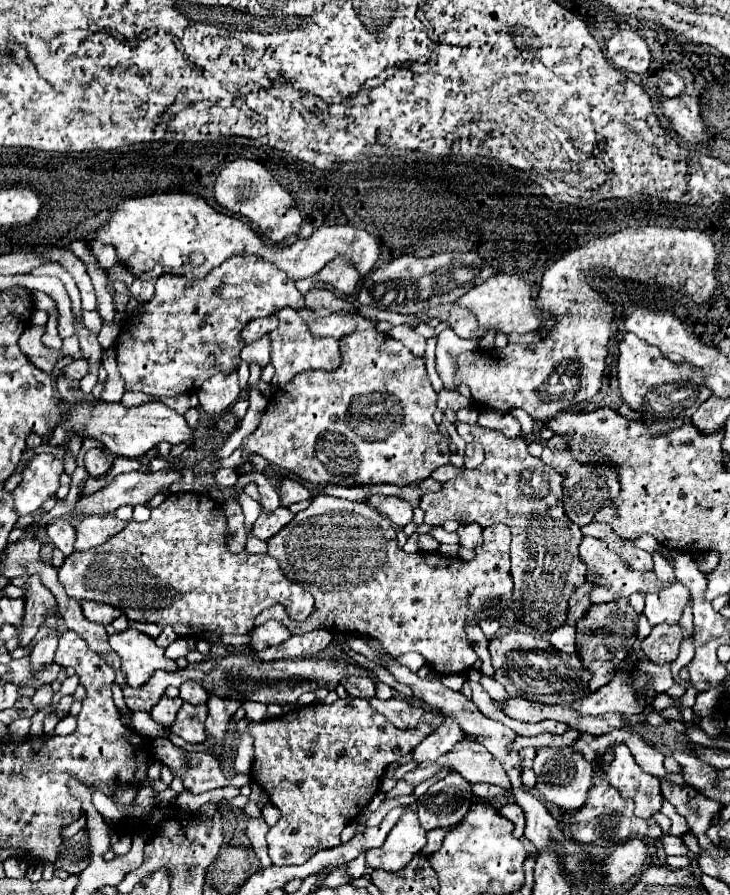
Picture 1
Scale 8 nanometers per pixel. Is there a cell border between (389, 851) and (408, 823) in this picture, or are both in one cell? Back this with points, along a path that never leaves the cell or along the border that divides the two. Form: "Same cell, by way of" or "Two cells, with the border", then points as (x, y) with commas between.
Same cell, by way of (398, 837)

